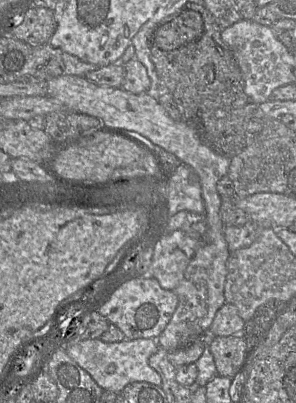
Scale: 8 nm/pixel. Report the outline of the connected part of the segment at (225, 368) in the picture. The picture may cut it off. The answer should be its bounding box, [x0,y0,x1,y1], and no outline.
[209,334,246,378]

